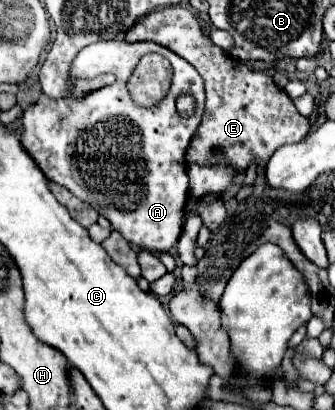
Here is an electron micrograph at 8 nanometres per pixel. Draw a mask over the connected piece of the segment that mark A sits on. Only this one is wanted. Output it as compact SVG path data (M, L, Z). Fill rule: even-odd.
M98 41L76 55L68 89L70 93L58 101L40 95L24 109L20 119L22 147L50 181L90 203L132 245L152 253L168 253L182 235L184 207L190 197L186 151L204 115L202 77L186 59L152 41ZM146 53L160 53L174 67L168 95L152 107L136 105L126 87L128 77ZM102 73L112 73L116 81L82 99L72 97L78 79L94 79ZM184 91L196 97L196 113L188 119L180 117L174 105L176 95Z

